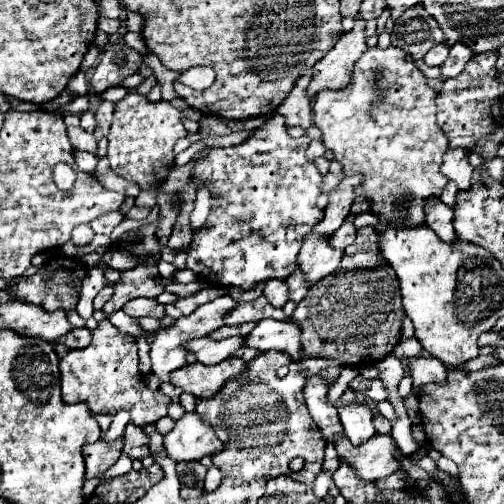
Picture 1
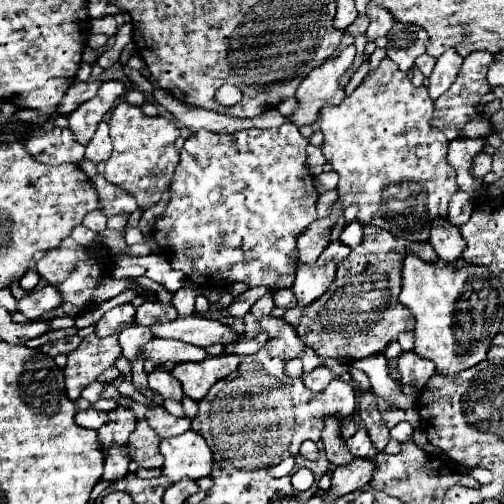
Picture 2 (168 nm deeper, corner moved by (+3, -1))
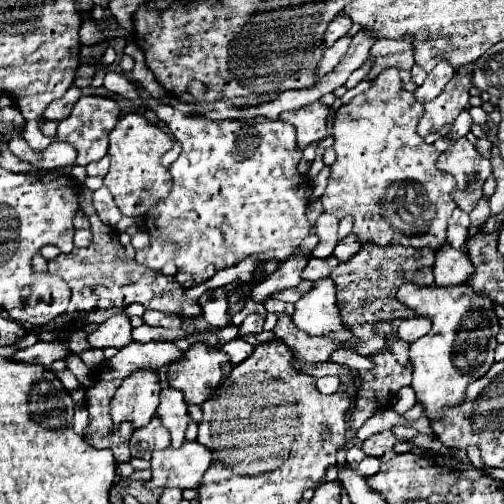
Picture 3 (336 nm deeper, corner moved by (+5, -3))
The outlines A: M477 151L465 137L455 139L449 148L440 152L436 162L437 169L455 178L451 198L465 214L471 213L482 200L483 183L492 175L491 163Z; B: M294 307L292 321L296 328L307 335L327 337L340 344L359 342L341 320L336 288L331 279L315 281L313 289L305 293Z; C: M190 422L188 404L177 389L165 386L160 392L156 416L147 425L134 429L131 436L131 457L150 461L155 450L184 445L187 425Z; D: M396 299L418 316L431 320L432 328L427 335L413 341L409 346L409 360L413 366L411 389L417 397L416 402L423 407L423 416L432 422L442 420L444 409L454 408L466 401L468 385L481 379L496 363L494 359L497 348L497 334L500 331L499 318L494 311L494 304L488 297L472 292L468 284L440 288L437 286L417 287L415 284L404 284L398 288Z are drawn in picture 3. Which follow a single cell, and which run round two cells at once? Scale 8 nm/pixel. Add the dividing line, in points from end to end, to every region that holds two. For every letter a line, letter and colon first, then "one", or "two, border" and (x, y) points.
A: one
B: one
C: two, border (155, 416), (169, 434), (170, 445)
D: one

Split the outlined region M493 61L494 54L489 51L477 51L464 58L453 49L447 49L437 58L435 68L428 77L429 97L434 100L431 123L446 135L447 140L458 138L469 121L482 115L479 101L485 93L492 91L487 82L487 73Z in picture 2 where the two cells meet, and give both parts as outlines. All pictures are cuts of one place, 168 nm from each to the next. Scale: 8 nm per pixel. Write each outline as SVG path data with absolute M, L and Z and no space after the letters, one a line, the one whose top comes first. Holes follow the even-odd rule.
M447 49L437 58L433 72L429 75L428 92L431 99L436 100L444 95L445 91L455 82L464 57L461 57L457 51Z
M477 51L469 54L461 64L461 70L455 82L445 91L444 95L434 100L434 112L431 123L433 127L441 130L446 135L447 140L458 138L460 131L463 130L463 127L469 121L473 121L473 119L482 115L482 106L479 101L485 93L492 91L489 82L487 82L487 73L493 61L494 54L489 53L489 51Z

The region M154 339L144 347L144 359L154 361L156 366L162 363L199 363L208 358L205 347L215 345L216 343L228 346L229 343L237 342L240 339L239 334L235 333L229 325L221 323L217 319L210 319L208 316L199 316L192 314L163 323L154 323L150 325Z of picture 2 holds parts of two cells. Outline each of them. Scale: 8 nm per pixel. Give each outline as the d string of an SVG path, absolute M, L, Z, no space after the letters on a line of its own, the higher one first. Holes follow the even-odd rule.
M192 314L163 323L150 325L154 338L179 340L196 347L209 347L216 343L228 346L237 342L239 334L229 325L208 316Z
M154 338L143 350L144 359L154 361L156 366L162 363L199 363L208 358L202 347L190 345L179 340Z

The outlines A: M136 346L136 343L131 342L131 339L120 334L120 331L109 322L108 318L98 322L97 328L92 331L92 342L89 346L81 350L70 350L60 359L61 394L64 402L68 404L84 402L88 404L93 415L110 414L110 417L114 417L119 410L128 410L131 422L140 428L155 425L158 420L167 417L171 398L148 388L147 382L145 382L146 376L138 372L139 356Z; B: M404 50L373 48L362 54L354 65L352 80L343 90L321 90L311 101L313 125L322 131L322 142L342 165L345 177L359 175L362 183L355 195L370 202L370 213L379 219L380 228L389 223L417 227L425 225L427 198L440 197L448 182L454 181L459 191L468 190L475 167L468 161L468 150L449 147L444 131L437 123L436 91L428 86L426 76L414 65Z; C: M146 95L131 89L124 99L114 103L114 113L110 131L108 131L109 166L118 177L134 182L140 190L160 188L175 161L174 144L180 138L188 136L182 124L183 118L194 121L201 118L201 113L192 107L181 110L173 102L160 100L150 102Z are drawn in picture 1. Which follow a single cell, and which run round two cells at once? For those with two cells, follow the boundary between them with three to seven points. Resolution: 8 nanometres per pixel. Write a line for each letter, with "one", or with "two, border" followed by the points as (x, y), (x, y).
A: one
B: two, border (449, 147), (442, 157), (440, 170), (450, 181)
C: one

